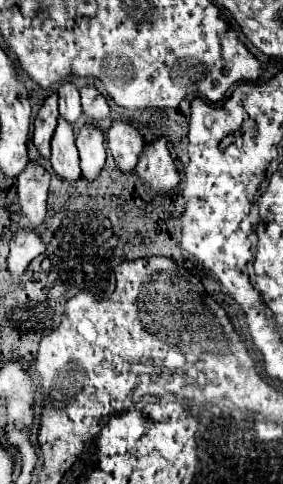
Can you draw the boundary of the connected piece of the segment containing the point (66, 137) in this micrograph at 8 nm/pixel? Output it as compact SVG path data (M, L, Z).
M60 119L58 121L58 127L56 127L56 133L52 137L52 169L54 173L68 181L68 183L76 183L80 179L80 167L78 167L78 149L76 149L76 143L74 143L74 133L72 133L72 127Z

